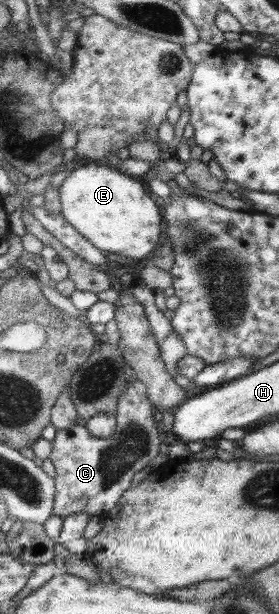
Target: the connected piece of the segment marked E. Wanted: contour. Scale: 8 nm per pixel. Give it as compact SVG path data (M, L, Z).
M86 163L72 170L66 179L60 182L60 213L68 224L72 225L78 234L84 236L92 246L115 258L119 255L140 260L146 258L158 246L162 215L160 208L154 203L153 195L149 193L146 184L142 184L128 175L118 173L114 168L104 163Z

